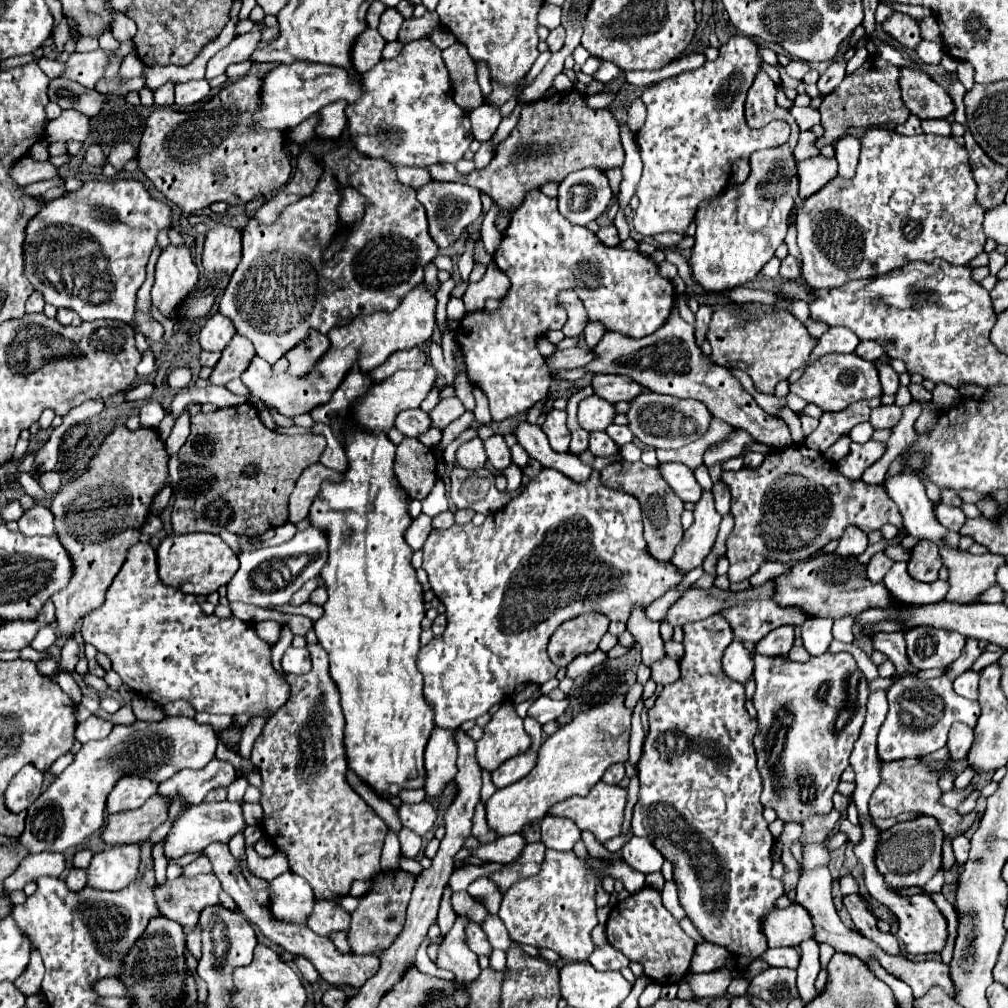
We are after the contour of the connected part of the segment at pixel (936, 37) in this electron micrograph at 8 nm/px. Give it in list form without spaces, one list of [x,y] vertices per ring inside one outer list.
[[[927,16],[923,20],[919,20],[919,28],[921,28],[921,36],[933,42],[941,42],[941,34],[939,34],[939,24],[933,16]]]

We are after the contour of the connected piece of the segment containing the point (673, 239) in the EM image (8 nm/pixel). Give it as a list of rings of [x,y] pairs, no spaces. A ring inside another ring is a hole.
[[[669,232],[657,234],[657,236],[653,236],[653,238],[655,238],[655,242],[661,244],[663,248],[671,248],[677,245],[683,239],[683,236],[675,232]]]

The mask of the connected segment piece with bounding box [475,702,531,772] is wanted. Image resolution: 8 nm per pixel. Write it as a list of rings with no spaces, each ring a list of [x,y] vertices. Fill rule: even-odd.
[[[505,702],[485,726],[485,734],[477,742],[475,758],[481,770],[493,772],[505,760],[525,752],[529,744],[531,738],[523,730],[523,720],[515,714],[515,708]]]

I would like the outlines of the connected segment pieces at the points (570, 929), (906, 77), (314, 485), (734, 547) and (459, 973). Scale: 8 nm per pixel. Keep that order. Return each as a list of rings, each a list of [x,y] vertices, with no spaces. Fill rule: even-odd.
[[[547,850],[541,872],[515,882],[503,896],[499,918],[505,922],[511,940],[537,948],[551,948],[567,962],[585,962],[595,950],[591,930],[597,926],[595,882],[599,870],[603,876],[623,880],[623,884],[629,886],[629,894],[635,894],[645,886],[645,874],[631,870],[631,866],[627,866],[623,860],[597,862],[591,856],[581,860],[573,852]]]
[[[901,68],[901,92],[903,102],[921,120],[927,118],[949,118],[955,112],[955,104],[935,80],[925,72]]]
[[[317,462],[317,464],[303,470],[303,474],[297,480],[295,490],[289,496],[289,522],[297,524],[299,520],[307,518],[309,508],[311,508],[315,496],[319,494],[319,486],[325,480],[341,482],[343,476],[341,476],[341,472],[335,472],[327,466],[323,466],[321,462]]]
[[[793,444],[793,446],[787,446],[787,448],[783,448],[783,450],[771,452],[771,454],[763,460],[763,464],[761,464],[759,468],[741,468],[741,470],[737,470],[737,472],[721,472],[721,482],[729,486],[729,492],[731,492],[731,516],[735,518],[735,528],[733,528],[729,540],[727,540],[727,554],[725,554],[725,556],[729,558],[729,562],[731,562],[731,566],[729,566],[729,580],[731,580],[731,582],[749,580],[749,578],[759,570],[759,566],[761,566],[763,562],[767,562],[767,560],[775,560],[775,562],[801,562],[801,560],[807,560],[807,558],[811,558],[813,554],[817,554],[817,552],[819,552],[827,542],[831,542],[833,538],[841,538],[841,534],[845,532],[847,526],[857,526],[857,528],[861,528],[863,532],[879,530],[883,524],[893,524],[893,526],[897,526],[899,530],[903,528],[903,516],[901,516],[899,508],[895,506],[895,502],[887,496],[887,492],[885,492],[883,486],[871,486],[871,484],[865,484],[863,480],[849,480],[847,476],[839,474],[839,470],[837,470],[835,464],[827,462],[821,454],[811,454],[811,452],[807,452],[801,444]],[[819,486],[825,488],[823,494],[817,494],[817,488],[819,488]]]
[[[457,916],[453,928],[445,936],[435,964],[439,968],[455,972],[457,980],[461,982],[471,982],[471,978],[479,976],[481,968],[477,964],[477,956],[469,950],[467,938],[465,938],[465,928],[471,922],[469,916]]]

